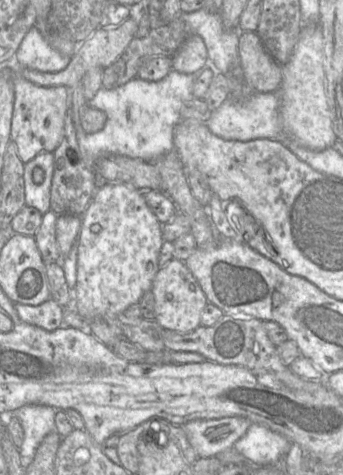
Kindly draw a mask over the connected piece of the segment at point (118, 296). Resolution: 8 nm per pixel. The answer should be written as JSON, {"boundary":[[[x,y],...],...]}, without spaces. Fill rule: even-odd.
{"boundary":[[[99,180],[93,199],[81,216],[74,299],[77,313],[86,323],[99,315],[118,316],[151,290],[160,269],[163,224],[147,206],[142,193],[132,186]]]}

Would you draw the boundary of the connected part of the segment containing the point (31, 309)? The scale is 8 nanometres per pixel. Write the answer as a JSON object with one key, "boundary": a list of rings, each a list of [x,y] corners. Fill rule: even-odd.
{"boundary":[[[51,298],[38,306],[17,303],[15,308],[22,321],[50,332],[60,328],[65,312]]]}

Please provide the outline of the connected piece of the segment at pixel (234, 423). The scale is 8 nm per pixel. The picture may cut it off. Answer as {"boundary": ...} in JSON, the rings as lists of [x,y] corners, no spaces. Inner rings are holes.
{"boundary":[[[244,417],[192,420],[182,425],[187,439],[199,458],[214,457],[233,447],[250,427]]]}

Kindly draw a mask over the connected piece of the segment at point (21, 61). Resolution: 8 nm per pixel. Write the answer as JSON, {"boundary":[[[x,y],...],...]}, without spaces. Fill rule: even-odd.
{"boundary":[[[32,27],[22,40],[15,58],[15,68],[28,68],[40,72],[57,73],[63,71],[71,58],[53,49],[37,27]]]}

